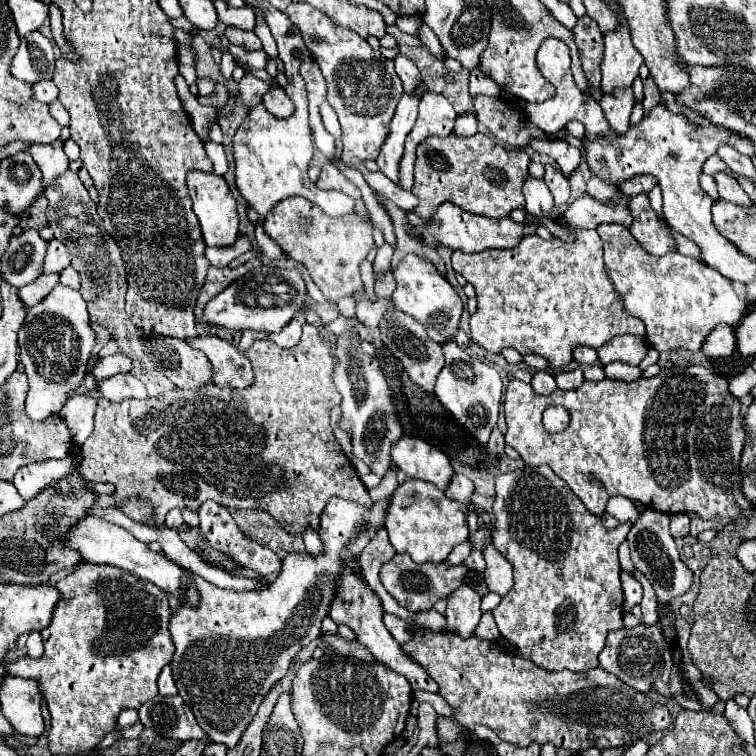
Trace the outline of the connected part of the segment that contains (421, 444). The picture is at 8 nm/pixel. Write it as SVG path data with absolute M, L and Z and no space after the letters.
M403 436L391 448L391 460L407 476L431 482L441 490L445 490L445 486L449 486L449 482L455 474L449 458L441 450L427 444L425 440L411 438L411 436Z

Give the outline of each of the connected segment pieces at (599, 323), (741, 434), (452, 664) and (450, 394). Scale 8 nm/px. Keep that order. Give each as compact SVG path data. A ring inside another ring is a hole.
M569 228L569 232L575 236L573 242L565 242L565 240L561 240L559 236L553 236L551 240L543 240L543 238L539 238L537 234L533 234L533 236L525 236L525 238L521 240L521 244L515 246L513 250L489 248L489 250L473 252L473 254L461 252L461 250L455 250L455 252L453 252L453 270L455 270L457 274L461 274L461 276L463 276L469 284L473 284L475 290L477 290L477 302L479 302L479 306L477 306L477 312L471 316L469 324L471 324L471 338L473 338L481 348L485 348L485 350L497 354L501 348L511 346L511 348L515 348L519 354L537 354L537 356L543 356L543 358L549 362L547 370L551 370L553 374L557 374L557 372L565 370L565 368L573 362L573 352L575 352L577 346L601 348L603 344L611 342L615 336L623 336L623 334L633 334L633 336L645 338L645 322L641 322L641 318L635 318L635 316L627 314L625 308L621 306L617 294L611 290L613 286L611 286L611 282L609 282L609 278L607 278L607 274L605 274L605 268L603 268L603 244L601 244L599 234L597 234L595 230L573 230L573 228Z
M675 366L663 368L653 378L641 378L637 382L623 382L605 378L601 382L583 382L575 390L555 390L551 396L537 396L531 384L511 380L505 390L503 412L507 418L505 442L519 452L529 466L547 464L567 486L577 494L591 514L601 516L609 496L625 496L643 502L647 508L679 514L693 512L703 520L729 518L735 532L743 532L745 518L753 518L755 506L747 502L741 490L741 450L745 446L745 420L741 414L741 402L729 392L727 378L709 372L703 366L687 366L677 374ZM549 406L563 406L571 422L559 434L549 434L543 428L541 414ZM589 476L597 476L597 484L589 482Z
M421 626L413 628L411 632L413 638L401 644L401 648L405 648L405 654L413 656L413 660L417 660L417 664L427 674L431 674L431 678L439 684L439 694L449 702L449 706L457 710L455 720L465 728L485 724L495 730L495 734L501 736L505 742L517 746L551 742L557 748L563 746L567 750L581 752L587 748L603 750L615 746L629 746L641 736L641 732L647 732L651 728L663 730L671 724L671 716L663 704L653 704L645 694L629 688L603 668L593 668L587 672L549 672L535 666L535 662L521 658L519 654L511 654L499 642L479 640L475 636L461 638L459 634L449 630L433 632Z
M455 340L443 344L443 354L445 354L445 368L437 378L433 394L461 424L465 424L465 428L477 438L477 442L485 446L491 430L497 426L497 412L503 388L499 372L487 364L483 364L483 370L479 370L481 366L473 364L473 358L463 348L459 348Z

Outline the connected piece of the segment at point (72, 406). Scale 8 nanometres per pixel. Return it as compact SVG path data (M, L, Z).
M73 396L61 410L63 422L73 434L73 442L83 444L83 440L93 432L91 416L95 412L95 400L89 396Z

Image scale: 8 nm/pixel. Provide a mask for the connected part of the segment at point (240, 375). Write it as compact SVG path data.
M245 330L237 348L233 348L227 340L221 340L219 336L213 336L213 334L197 336L191 342L191 346L201 350L209 358L213 366L213 378L221 388L243 390L243 386L253 384L253 368L245 356L255 338L265 338L265 332Z

